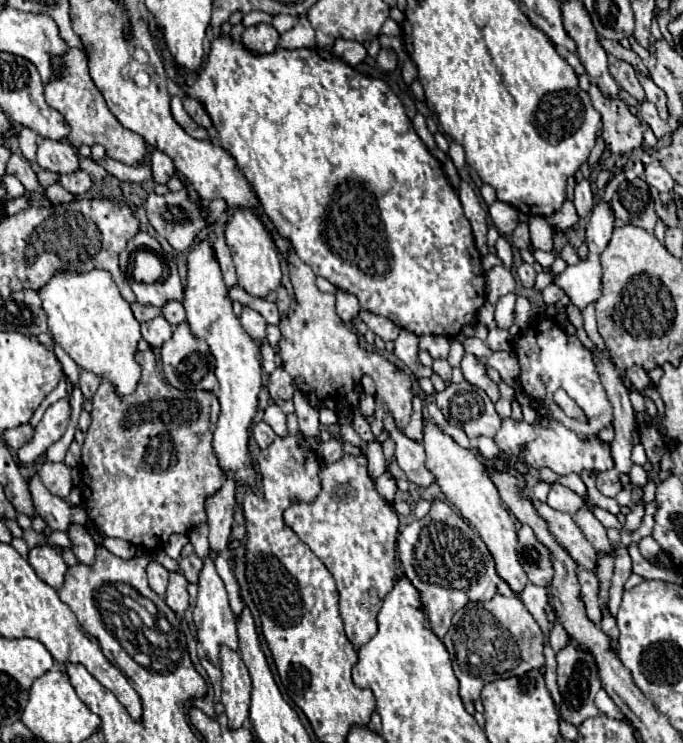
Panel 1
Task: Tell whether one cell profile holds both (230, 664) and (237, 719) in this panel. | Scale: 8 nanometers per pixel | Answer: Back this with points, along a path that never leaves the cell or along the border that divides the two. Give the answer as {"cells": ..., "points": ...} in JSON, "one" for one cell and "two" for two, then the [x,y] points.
{"cells":"one","points":[[233,677],[234,709],[239,716]]}

